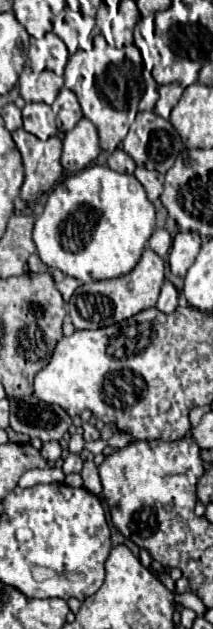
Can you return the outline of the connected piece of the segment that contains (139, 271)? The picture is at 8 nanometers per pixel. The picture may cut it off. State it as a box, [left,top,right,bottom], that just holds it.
[68,247,164,329]

